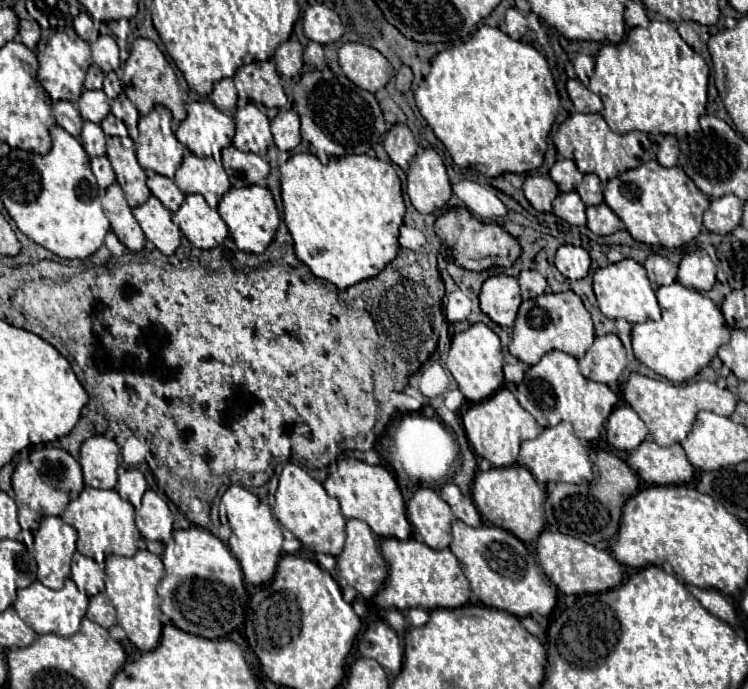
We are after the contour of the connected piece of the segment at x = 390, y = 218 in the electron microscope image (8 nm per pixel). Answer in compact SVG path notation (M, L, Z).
M299 153L281 167L281 185L283 219L293 237L293 251L315 277L333 283L337 289L349 289L363 279L375 277L397 257L397 235L403 225L405 203L401 181L391 163L369 155L347 155L345 159L331 157L329 163L323 165L315 155Z

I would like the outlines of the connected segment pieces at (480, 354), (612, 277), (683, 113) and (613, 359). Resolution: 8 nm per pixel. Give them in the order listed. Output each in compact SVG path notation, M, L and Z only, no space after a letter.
M483 323L471 325L467 331L461 331L453 337L447 361L447 369L451 371L453 379L459 385L459 391L471 401L483 401L485 397L491 397L501 385L503 385L503 353L501 353L501 341L499 337Z
M623 259L619 263L597 269L593 277L593 289L597 295L599 309L609 319L625 319L629 323L643 323L647 319L659 319L661 311L657 305L655 291L647 279L647 271L633 259Z
M651 21L649 27L645 29L643 27L631 29L625 41L617 45L603 45L595 61L595 73L587 87L603 101L601 117L607 121L611 131L625 135L637 129L649 135L663 133L683 137L699 129L699 117L705 113L707 105L707 81L709 67L705 59L681 39L677 27L669 21Z
M617 335L595 337L593 345L587 349L585 357L579 359L581 373L597 383L617 387L617 379L627 365L625 349Z

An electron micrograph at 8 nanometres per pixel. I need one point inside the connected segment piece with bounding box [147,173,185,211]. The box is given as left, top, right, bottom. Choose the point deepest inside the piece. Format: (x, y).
(164, 189)

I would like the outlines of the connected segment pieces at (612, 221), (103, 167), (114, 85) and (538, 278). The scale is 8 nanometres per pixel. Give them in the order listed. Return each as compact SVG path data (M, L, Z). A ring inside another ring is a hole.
M601 203L595 207L587 207L587 227L595 235L611 235L623 229L623 221L605 203Z
M107 157L91 159L91 167L93 167L93 173L95 173L95 178L101 189L107 189L109 185L115 183L115 171Z
M111 71L111 73L107 73L105 75L105 83L103 83L105 87L103 87L103 91L107 93L107 97L109 99L115 99L123 89L121 89L121 83L119 83L119 79L117 79L117 75Z
M521 271L517 281L519 281L519 287L521 287L523 299L533 299L533 297L547 291L547 281L537 271Z

